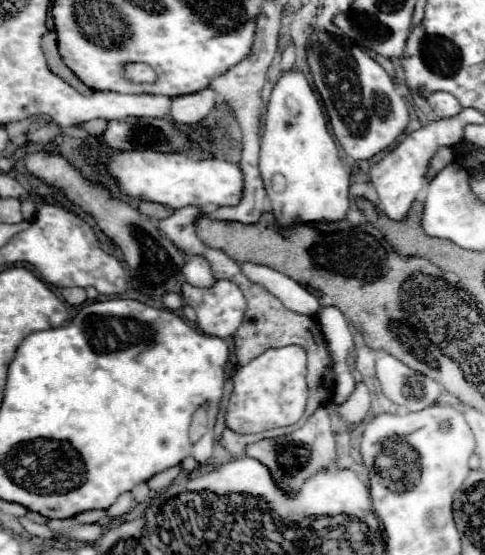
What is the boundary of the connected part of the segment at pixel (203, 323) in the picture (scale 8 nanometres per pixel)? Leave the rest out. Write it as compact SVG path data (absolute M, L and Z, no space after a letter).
M218 280L212 288L182 286L184 302L196 310L198 326L204 334L228 338L232 336L246 312L246 300L240 288L230 280Z

